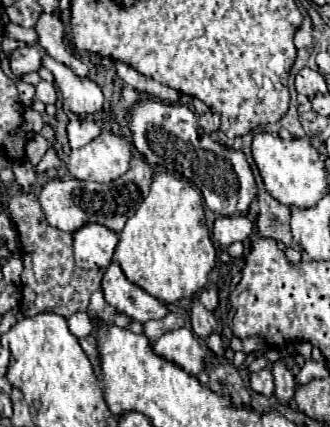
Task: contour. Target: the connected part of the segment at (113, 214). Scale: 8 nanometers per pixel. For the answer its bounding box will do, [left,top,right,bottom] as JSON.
[38,151,154,233]

